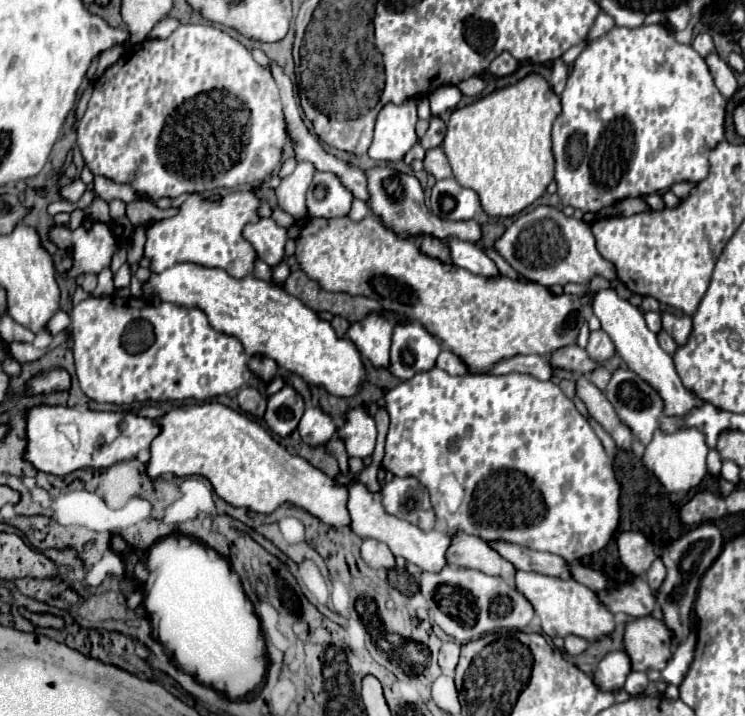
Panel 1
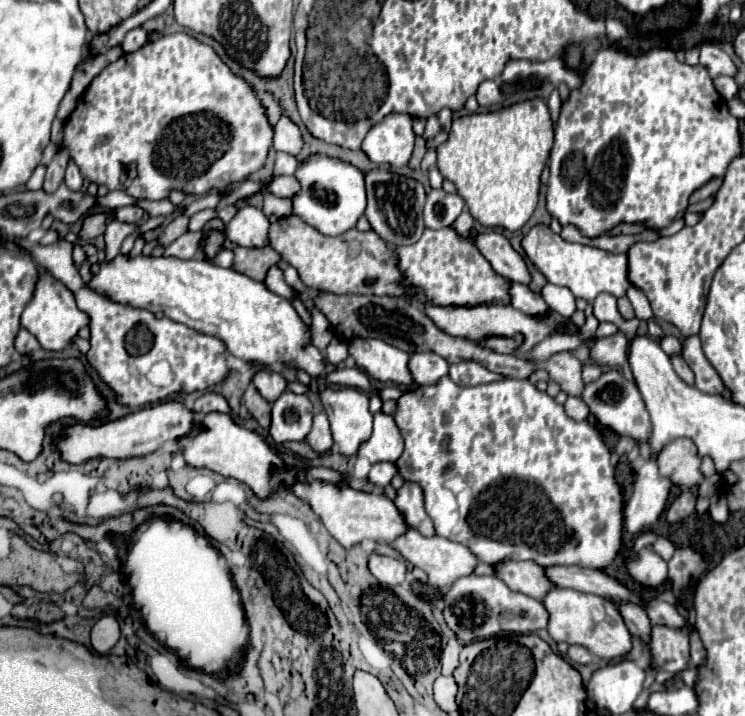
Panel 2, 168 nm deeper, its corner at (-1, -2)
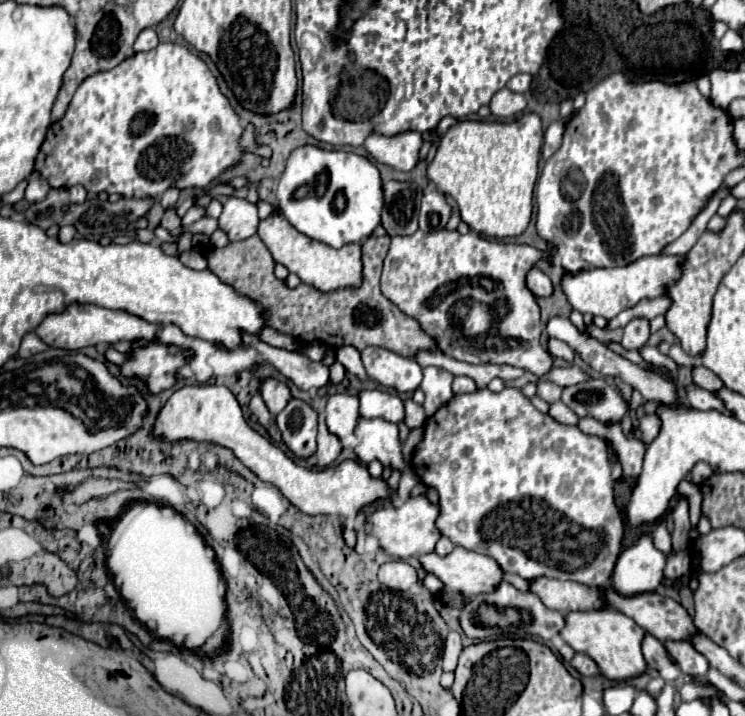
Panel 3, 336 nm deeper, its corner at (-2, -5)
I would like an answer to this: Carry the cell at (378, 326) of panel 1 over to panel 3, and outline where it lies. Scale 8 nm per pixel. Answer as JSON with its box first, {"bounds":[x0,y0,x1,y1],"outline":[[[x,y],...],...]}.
{"bounds":[361,346,421,392],"outline":[[[369,346],[361,352],[363,366],[371,380],[397,392],[413,392],[421,384],[421,366],[413,358],[403,358],[385,348]]]}

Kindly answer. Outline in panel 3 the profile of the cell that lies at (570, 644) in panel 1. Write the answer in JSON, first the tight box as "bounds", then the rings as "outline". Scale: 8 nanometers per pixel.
{"bounds":[571,654,599,676],"outline":[[[575,654],[575,658],[571,660],[571,666],[573,666],[581,676],[595,676],[595,674],[599,674],[597,664],[595,664],[587,654]]]}

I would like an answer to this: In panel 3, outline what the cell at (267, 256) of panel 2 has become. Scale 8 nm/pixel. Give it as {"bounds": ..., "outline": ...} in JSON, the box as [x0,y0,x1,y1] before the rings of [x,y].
{"bounds":[203,236,435,356],"outline":[[[369,236],[361,244],[363,252],[363,282],[361,286],[321,292],[309,284],[299,284],[297,288],[287,288],[285,282],[277,280],[273,274],[273,258],[261,240],[245,238],[241,242],[231,242],[225,248],[209,246],[203,250],[207,258],[207,268],[225,284],[233,286],[237,292],[253,298],[265,308],[263,318],[267,326],[293,336],[301,342],[321,342],[321,346],[339,348],[353,346],[359,352],[367,346],[381,346],[399,356],[415,356],[417,350],[435,350],[435,342],[419,328],[417,320],[401,314],[393,302],[389,302],[379,290],[381,266],[389,250],[389,236]]]}

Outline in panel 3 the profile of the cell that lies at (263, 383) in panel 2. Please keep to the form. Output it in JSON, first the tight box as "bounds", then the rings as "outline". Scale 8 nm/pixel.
{"bounds":[259,378,291,416],"outline":[[[267,378],[259,392],[261,392],[261,396],[263,396],[263,400],[265,400],[265,404],[273,416],[277,416],[287,406],[287,402],[291,400],[289,388],[283,382],[273,380],[273,378]]]}

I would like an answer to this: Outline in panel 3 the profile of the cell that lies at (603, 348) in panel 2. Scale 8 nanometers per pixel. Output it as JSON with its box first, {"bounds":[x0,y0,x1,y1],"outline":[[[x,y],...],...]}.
{"bounds":[621,318,649,350],"outline":[[[633,318],[627,326],[625,326],[625,334],[621,340],[621,346],[625,350],[639,350],[641,346],[647,344],[649,340],[649,320],[647,318]]]}

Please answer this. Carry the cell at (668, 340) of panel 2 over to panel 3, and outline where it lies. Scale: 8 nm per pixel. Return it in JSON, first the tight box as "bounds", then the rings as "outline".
{"bounds":[693,366,723,392],"outline":[[[699,366],[693,370],[693,380],[697,386],[709,390],[709,392],[717,392],[723,388],[723,382],[721,378],[717,378],[717,374],[713,374],[711,370],[707,370],[705,366]]]}

